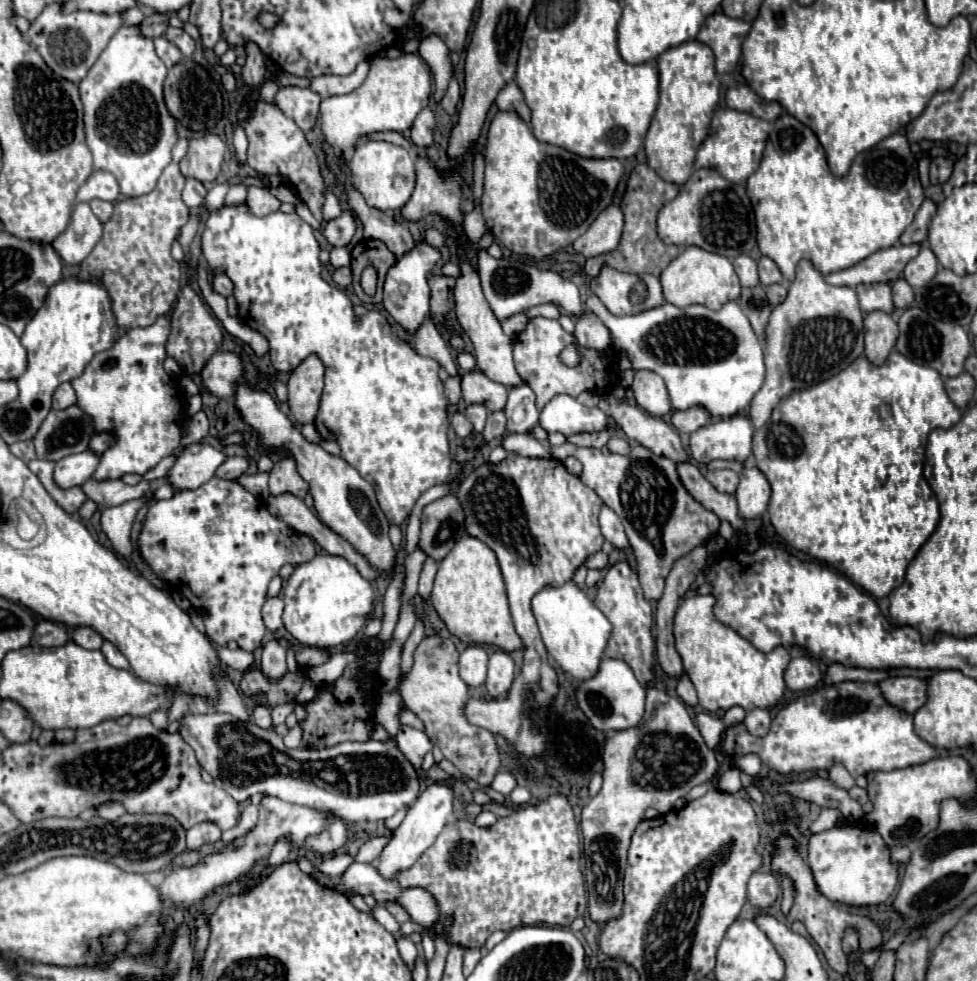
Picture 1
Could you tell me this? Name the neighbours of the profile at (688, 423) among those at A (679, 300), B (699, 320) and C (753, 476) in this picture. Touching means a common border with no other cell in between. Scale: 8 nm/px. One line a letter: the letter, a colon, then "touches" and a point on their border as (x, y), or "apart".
A: apart
B: touches (694, 406)
C: apart

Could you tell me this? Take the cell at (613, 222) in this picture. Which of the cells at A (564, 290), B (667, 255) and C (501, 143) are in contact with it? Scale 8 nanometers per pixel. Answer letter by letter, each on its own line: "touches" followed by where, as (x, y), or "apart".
A: apart
B: touches (619, 239)
C: touches (589, 225)

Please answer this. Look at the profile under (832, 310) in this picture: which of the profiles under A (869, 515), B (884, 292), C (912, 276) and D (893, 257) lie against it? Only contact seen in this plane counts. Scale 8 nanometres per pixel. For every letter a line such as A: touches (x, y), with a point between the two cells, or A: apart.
A: touches (805, 387)
B: touches (858, 301)
C: apart
D: touches (836, 285)

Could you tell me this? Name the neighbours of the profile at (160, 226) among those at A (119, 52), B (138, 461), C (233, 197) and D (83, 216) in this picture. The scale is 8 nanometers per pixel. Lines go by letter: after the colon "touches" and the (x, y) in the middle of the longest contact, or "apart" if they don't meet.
A: touches (150, 190)
B: touches (145, 326)
C: apart
D: touches (94, 246)

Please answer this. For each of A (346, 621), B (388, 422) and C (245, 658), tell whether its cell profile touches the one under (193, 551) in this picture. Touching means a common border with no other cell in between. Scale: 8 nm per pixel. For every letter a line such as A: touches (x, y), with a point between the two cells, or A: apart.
A: touches (306, 560)
B: apart
C: touches (247, 650)

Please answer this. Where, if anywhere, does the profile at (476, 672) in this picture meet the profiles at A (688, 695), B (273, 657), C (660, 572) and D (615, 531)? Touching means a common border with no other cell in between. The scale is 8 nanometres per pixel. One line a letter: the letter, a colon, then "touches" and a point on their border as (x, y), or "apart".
A: apart
B: apart
C: apart
D: apart

